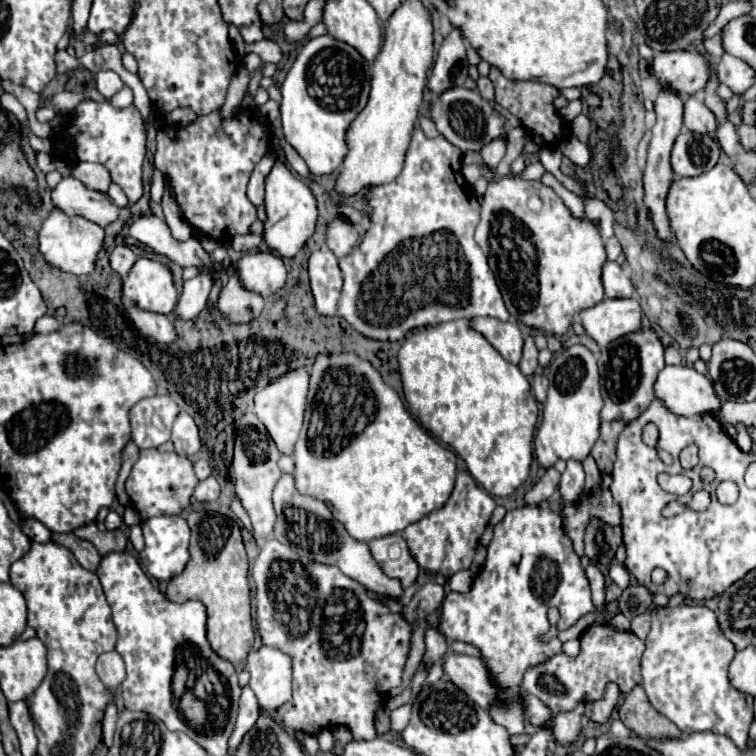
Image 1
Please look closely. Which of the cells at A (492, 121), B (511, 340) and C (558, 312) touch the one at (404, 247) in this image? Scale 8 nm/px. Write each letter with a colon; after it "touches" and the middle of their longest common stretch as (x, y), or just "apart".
A: touches (451, 142)
B: touches (490, 316)
C: touches (487, 261)

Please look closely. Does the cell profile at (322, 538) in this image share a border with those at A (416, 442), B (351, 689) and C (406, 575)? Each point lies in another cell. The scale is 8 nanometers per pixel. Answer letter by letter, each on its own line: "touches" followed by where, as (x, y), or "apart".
A: touches (327, 508)
B: touches (320, 562)
C: touches (382, 570)

